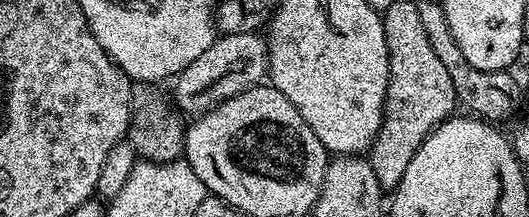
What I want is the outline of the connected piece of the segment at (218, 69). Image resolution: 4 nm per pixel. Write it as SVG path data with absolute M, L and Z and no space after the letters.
M258 31L219 34L216 35L213 46L209 46L209 50L205 50L205 54L200 54L194 62L189 62L189 66L185 66L178 73L179 81L175 84L173 99L180 112L194 118L203 115L210 108L215 108L221 102L249 90L257 84L264 83L268 72L267 41Z

